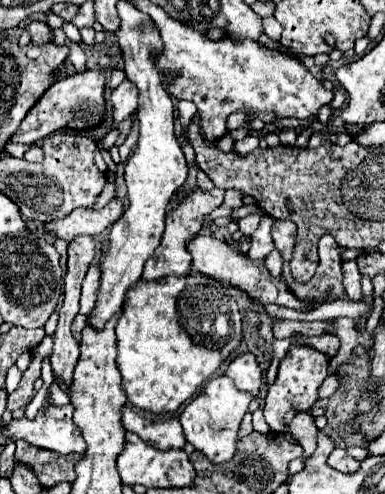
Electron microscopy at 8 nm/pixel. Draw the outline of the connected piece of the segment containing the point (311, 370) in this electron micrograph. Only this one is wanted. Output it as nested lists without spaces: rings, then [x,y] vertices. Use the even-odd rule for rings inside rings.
[[[293,344],[289,348],[287,356],[279,364],[277,380],[267,390],[265,406],[263,406],[265,420],[273,428],[273,432],[283,432],[283,418],[285,418],[287,410],[297,408],[299,412],[305,412],[317,402],[317,390],[319,390],[321,382],[329,376],[327,366],[329,366],[329,356],[325,356],[323,352],[319,352],[307,344]]]

